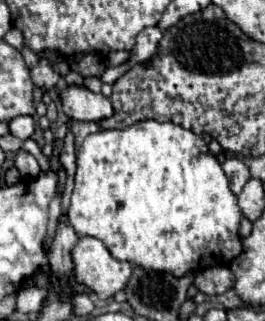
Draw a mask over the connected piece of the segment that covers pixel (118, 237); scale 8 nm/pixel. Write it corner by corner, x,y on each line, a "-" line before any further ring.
152,119
130,125
128,129
98,131
88,135
82,143
76,165
74,191
68,209
70,225
78,235
92,235
104,241
118,261
130,261
144,269
182,277
190,271
228,265
242,253
242,213
236,197
230,191
220,163
208,153
208,145
202,137
192,131

